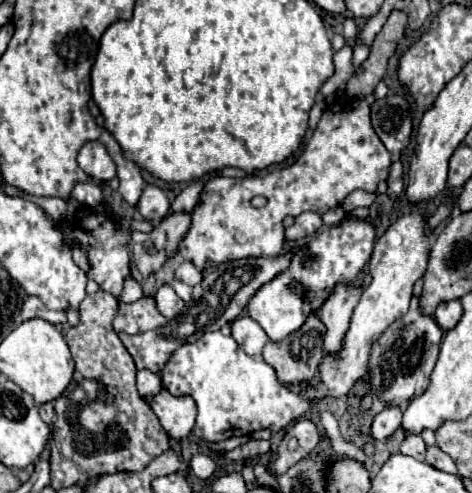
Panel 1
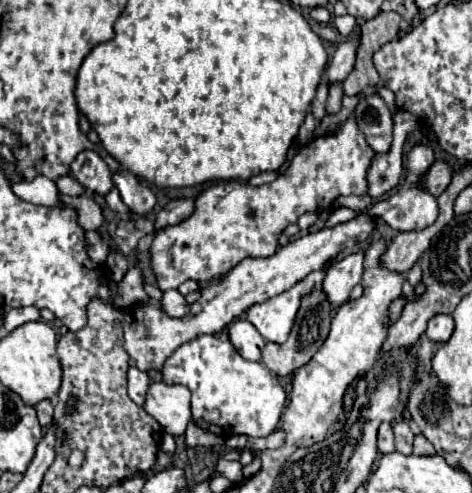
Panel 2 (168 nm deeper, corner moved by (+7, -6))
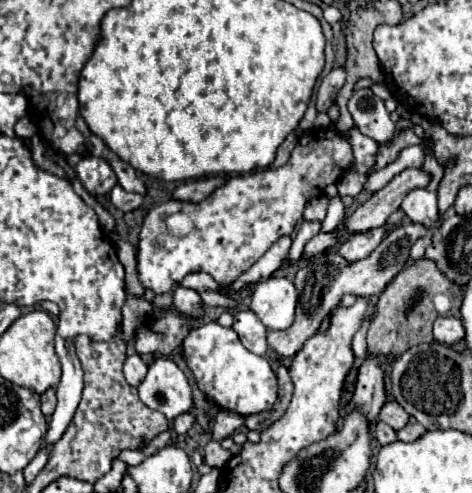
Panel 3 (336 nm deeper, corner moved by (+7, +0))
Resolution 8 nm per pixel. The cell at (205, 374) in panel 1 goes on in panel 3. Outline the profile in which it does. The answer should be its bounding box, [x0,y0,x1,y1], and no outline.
[184,322,278,416]

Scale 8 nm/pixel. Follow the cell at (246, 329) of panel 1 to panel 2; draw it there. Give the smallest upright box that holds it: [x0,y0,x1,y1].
[228,320,264,362]

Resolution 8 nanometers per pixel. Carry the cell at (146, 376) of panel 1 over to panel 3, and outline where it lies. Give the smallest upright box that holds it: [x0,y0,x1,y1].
[124,354,148,386]

